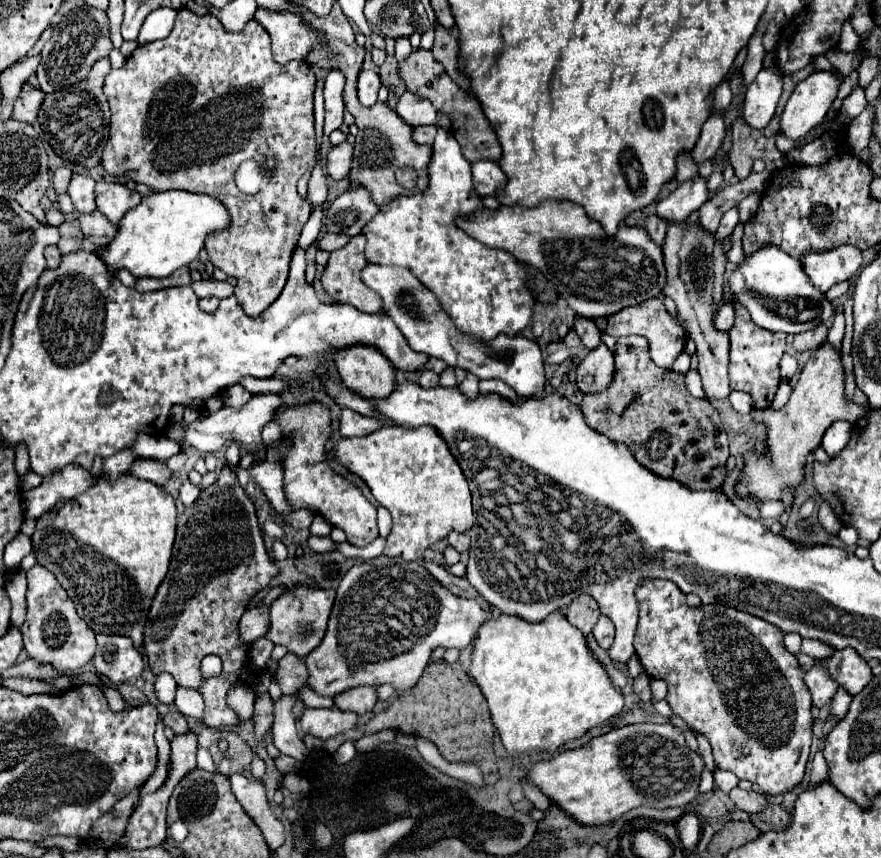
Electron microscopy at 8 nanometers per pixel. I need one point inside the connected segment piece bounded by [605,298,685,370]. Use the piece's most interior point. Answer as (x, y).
(650, 319)

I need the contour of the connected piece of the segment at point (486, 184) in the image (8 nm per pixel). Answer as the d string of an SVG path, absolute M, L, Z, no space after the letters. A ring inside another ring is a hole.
M481 160L473 164L473 184L479 196L497 196L507 186L507 176L499 164Z

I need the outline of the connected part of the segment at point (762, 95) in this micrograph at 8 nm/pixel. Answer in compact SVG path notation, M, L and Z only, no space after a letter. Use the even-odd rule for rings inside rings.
M777 68L761 70L757 78L749 84L745 102L743 102L743 118L753 128L765 128L777 110L777 102L781 98L783 76Z

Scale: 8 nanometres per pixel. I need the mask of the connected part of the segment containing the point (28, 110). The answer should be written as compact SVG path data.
M25 84L21 88L21 94L15 102L15 110L13 110L13 118L27 122L27 124L35 124L37 114L41 110L45 94L39 88L33 88L31 84Z

